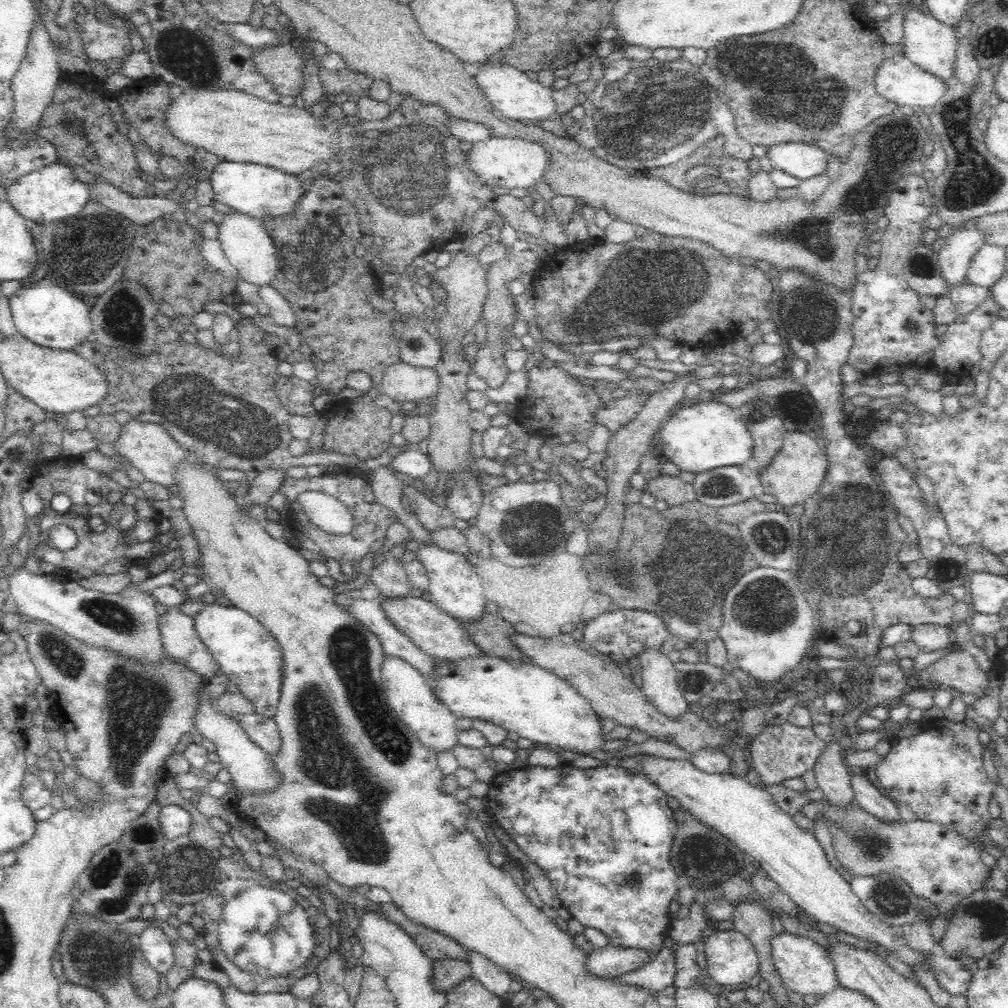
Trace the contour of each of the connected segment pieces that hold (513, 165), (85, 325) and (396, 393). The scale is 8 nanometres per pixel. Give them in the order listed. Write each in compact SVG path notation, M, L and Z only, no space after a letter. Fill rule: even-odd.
M492 137L472 142L472 148L464 152L464 165L482 182L489 186L512 188L530 188L541 182L542 174L548 166L548 153L538 143L520 138Z
M38 280L30 286L25 284L24 288L9 297L9 305L17 332L36 345L72 351L91 338L88 306L60 284L54 284L50 280Z
M397 361L384 372L382 394L398 403L416 403L438 392L438 380L438 374L432 368L415 368Z

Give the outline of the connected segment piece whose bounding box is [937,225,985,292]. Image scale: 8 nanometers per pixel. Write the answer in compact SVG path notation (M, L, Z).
M974 226L957 229L945 239L944 246L937 252L941 276L946 287L954 290L967 281L967 269L974 254L985 244L983 235Z

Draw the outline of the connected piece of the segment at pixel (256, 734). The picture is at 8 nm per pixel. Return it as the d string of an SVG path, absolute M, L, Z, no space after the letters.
M230 714L229 718L234 720L250 741L264 753L270 755L279 752L281 739L273 719L248 714Z

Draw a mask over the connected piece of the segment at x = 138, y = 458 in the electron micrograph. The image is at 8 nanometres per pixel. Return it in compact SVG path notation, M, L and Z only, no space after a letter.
M131 419L120 428L118 438L113 442L118 455L128 462L139 473L140 478L168 487L174 482L172 466L176 460L184 460L190 452L182 447L169 435L161 425Z

